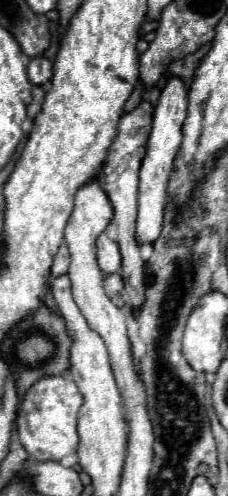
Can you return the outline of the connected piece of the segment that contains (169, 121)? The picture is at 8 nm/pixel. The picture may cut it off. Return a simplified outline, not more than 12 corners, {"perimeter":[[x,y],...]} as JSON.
{"perimeter":[[169,77],[139,171],[137,241],[163,229],[187,89]]}

